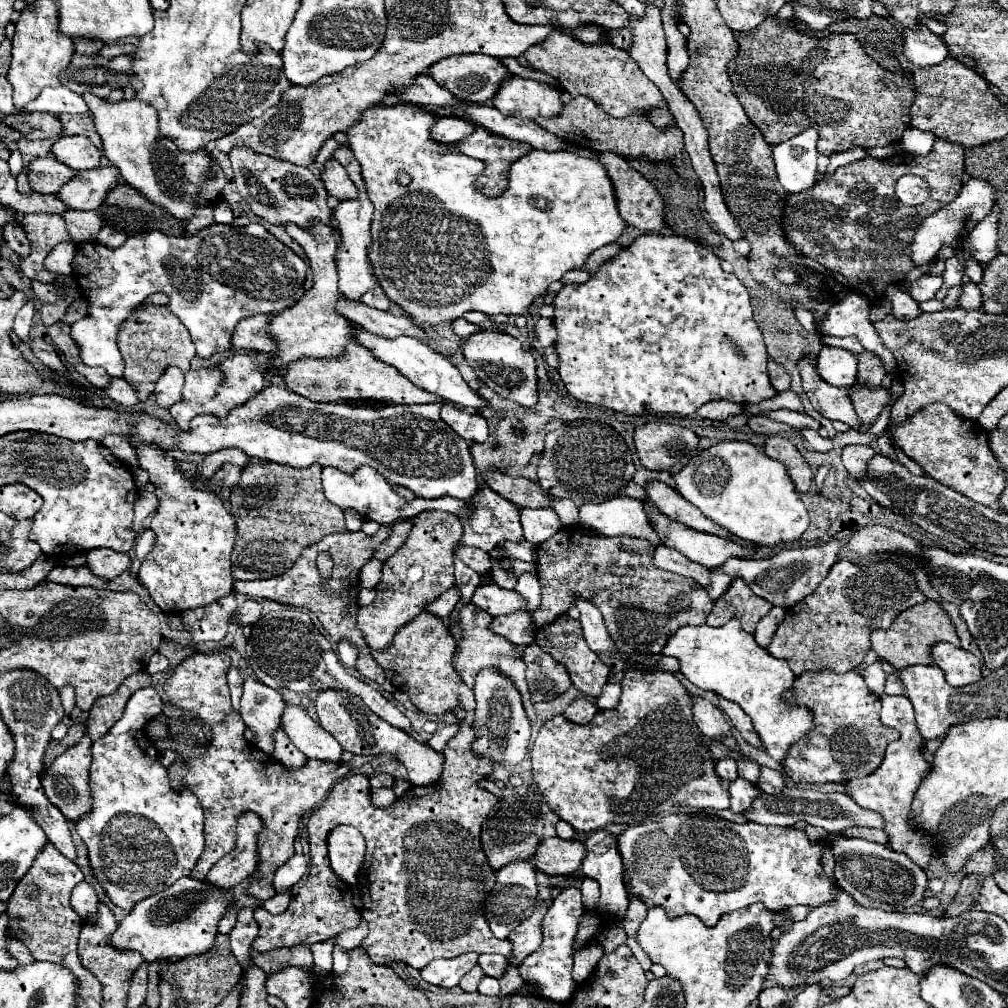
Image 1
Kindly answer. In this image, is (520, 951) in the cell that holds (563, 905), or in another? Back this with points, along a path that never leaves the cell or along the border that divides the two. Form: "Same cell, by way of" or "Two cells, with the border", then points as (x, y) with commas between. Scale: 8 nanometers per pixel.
Two cells, with the border (519, 966), (523, 959), (539, 950), (540, 942), (542, 942), (543, 938), (542, 922), (552, 902)

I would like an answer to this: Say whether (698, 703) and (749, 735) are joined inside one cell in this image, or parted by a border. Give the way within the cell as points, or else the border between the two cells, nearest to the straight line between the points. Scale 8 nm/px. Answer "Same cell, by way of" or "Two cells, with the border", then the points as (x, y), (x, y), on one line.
Two cells, with the border (717, 704), (718, 708), (726, 715), (726, 718), (728, 718), (728, 720), (730, 721), (730, 724), (732, 724), (732, 728), (734, 731)

